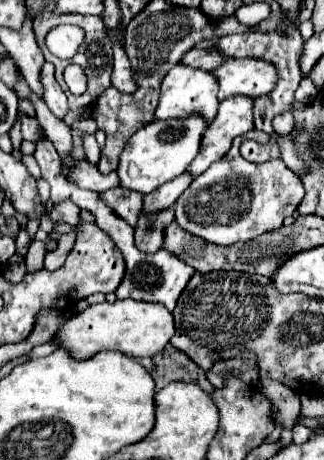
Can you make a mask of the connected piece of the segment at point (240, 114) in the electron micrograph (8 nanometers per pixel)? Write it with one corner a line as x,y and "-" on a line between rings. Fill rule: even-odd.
233,96
219,104
215,120
203,132
203,142
195,162
187,168
187,174
199,176
213,162
223,158
231,148
231,140
253,128
253,100
247,96

